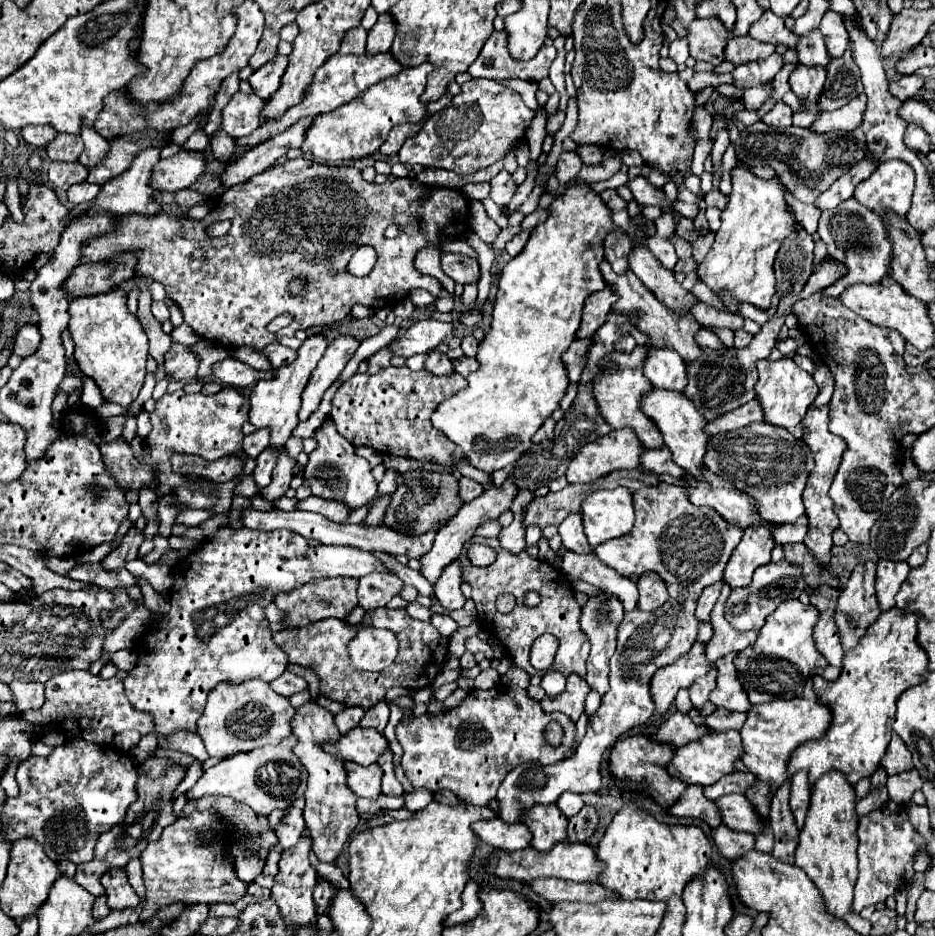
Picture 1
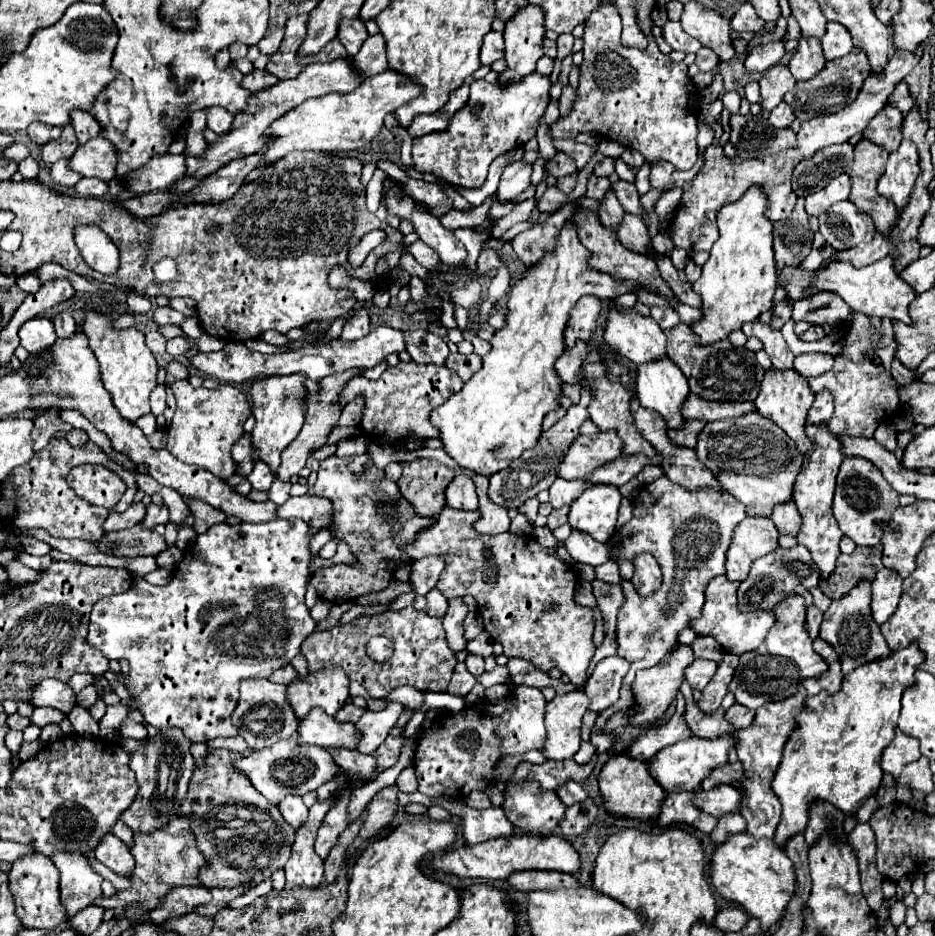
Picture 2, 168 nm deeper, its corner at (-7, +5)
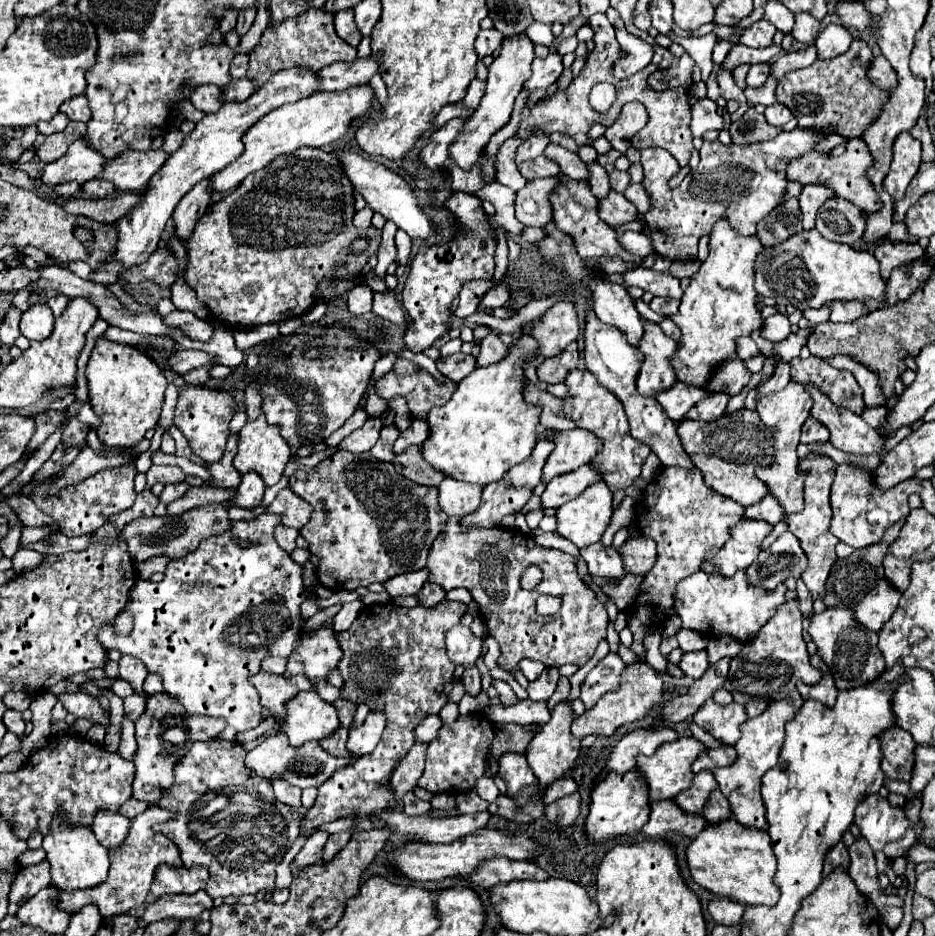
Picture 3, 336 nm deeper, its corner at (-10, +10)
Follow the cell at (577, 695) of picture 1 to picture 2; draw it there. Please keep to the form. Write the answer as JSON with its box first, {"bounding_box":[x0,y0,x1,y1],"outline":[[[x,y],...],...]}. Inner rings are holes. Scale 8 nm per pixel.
{"bounding_box":[542,690,588,758],"outline":[[[574,690],[562,696],[554,696],[552,702],[546,704],[546,742],[542,748],[544,758],[572,758],[580,748],[580,722],[584,712],[588,710],[588,696],[582,690]]]}

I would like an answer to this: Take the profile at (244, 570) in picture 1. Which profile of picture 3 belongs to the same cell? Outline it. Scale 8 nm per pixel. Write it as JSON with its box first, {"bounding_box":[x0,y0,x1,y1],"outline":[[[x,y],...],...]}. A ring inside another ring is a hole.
{"bounding_box":[99,513,307,733],"outline":[[[263,513],[259,517],[255,517],[253,521],[233,521],[231,527],[223,533],[223,535],[213,535],[205,541],[201,541],[203,545],[199,545],[199,549],[195,549],[193,553],[181,557],[181,559],[173,559],[167,569],[165,569],[165,577],[159,583],[153,581],[143,581],[139,579],[131,591],[129,591],[129,601],[127,601],[127,609],[131,609],[133,613],[133,629],[131,633],[123,635],[115,629],[115,623],[105,623],[99,629],[99,641],[101,645],[111,651],[117,649],[121,655],[131,655],[137,657],[145,663],[145,667],[149,669],[149,673],[159,675],[163,679],[163,689],[169,697],[177,699],[189,717],[193,715],[207,715],[207,717],[217,717],[217,719],[225,719],[229,727],[233,727],[237,733],[247,731],[247,729],[255,729],[261,723],[261,709],[259,709],[259,693],[255,693],[255,687],[247,681],[249,675],[255,675],[261,669],[261,661],[265,657],[289,657],[301,643],[301,625],[303,625],[303,617],[299,613],[299,605],[307,599],[305,597],[305,589],[303,589],[303,565],[295,563],[291,559],[291,555],[279,547],[277,539],[275,539],[275,527],[281,525],[281,517],[273,515],[273,513]],[[239,541],[249,541],[247,547],[241,547]]]}

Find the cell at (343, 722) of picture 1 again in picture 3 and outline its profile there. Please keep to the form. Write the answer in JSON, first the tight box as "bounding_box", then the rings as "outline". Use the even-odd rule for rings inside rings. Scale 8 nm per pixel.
{"bounding_box":[333,699,357,729],"outline":[[[337,699],[337,701],[333,701],[333,705],[335,705],[337,713],[339,713],[339,721],[341,721],[341,725],[349,729],[351,723],[353,723],[353,717],[355,717],[355,709],[357,709],[357,705],[351,703],[351,701],[345,701],[345,699]]]}

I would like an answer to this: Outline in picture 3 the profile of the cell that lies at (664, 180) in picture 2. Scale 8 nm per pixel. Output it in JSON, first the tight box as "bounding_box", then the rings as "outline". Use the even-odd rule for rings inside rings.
{"bounding_box":[639,127,831,261],"outline":[[[797,127],[793,131],[783,131],[779,137],[767,143],[737,147],[729,145],[729,149],[725,149],[725,145],[721,145],[719,141],[703,141],[703,147],[699,151],[701,163],[695,175],[691,175],[691,187],[687,187],[685,181],[685,185],[677,189],[669,188],[669,179],[679,173],[675,157],[671,157],[671,153],[665,149],[643,149],[641,165],[645,171],[645,179],[642,184],[651,195],[653,203],[653,209],[645,217],[639,215],[639,219],[645,223],[643,231],[651,235],[655,251],[671,261],[697,259],[699,239],[711,233],[711,227],[715,221],[719,221],[719,217],[729,217],[739,233],[755,235],[757,223],[785,201],[785,189],[789,185],[789,161],[815,151],[815,147],[829,135],[831,129]]]}

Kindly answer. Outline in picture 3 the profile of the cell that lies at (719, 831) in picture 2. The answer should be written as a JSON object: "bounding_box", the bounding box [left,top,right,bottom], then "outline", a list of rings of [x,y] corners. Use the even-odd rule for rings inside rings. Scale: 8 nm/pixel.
{"bounding_box":[703,791,731,825],"outline":[[[721,791],[711,793],[711,797],[707,801],[707,809],[703,809],[703,817],[707,817],[707,821],[711,825],[717,825],[719,821],[725,821],[727,817],[731,817],[731,807]]]}

